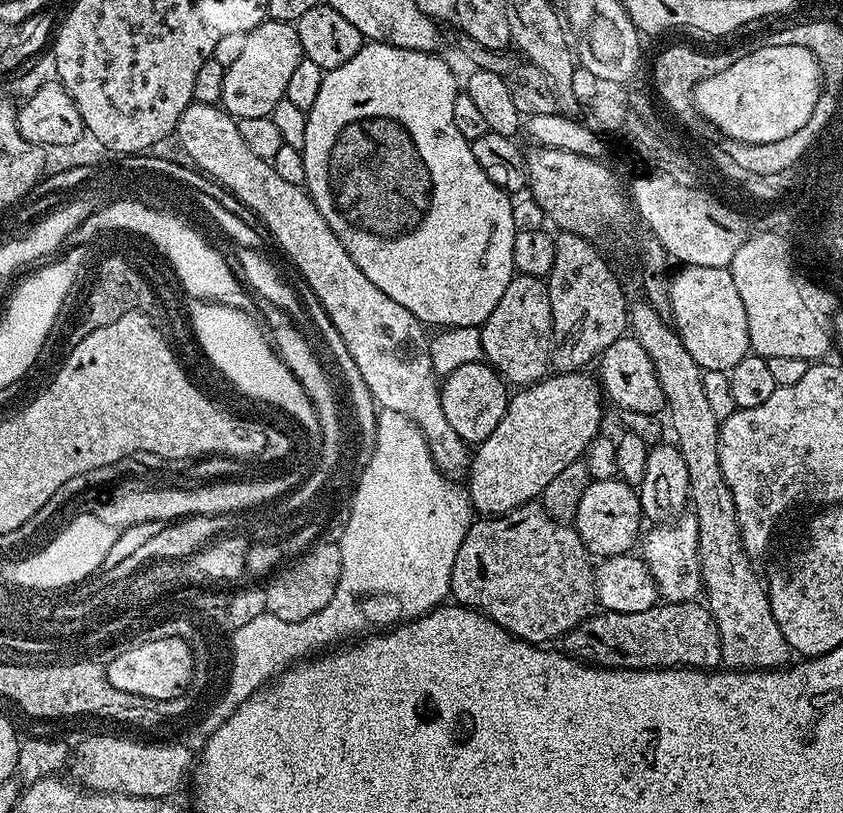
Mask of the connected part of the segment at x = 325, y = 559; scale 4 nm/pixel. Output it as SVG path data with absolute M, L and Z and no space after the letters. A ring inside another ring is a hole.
M336 542L320 543L313 543L307 551L291 561L293 564L289 568L281 567L276 573L281 572L269 584L263 585L267 615L282 618L282 622L302 622L310 618L310 614L318 614L318 610L322 610L322 606L334 598L334 590L342 574L342 550Z

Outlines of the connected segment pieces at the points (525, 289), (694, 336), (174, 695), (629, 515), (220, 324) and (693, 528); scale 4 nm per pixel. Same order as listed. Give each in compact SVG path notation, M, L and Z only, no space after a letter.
M513 275L510 286L506 286L506 294L498 298L498 306L494 306L490 318L486 318L479 329L483 359L509 385L537 384L549 375L553 350L550 294L541 277Z
M683 265L681 272L671 277L668 289L672 303L671 323L678 335L682 346L690 350L690 358L698 362L704 372L732 371L744 356L749 355L752 343L750 342L750 326L746 322L746 306L742 306L742 294L738 294L738 286L734 286L734 278L728 268L718 266Z
M179 636L158 638L155 643L144 645L133 643L124 653L106 664L106 671L110 686L114 686L116 690L126 690L126 694L138 694L147 700L177 699L191 686L194 673L191 646L183 643Z
M592 480L586 486L578 504L574 527L576 533L582 538L584 547L596 558L609 556L626 556L637 547L642 536L642 513L640 510L640 497L637 489L625 480Z
M205 300L192 308L200 340L208 349L208 355L216 360L216 364L220 364L220 368L224 368L224 371L228 372L242 388L248 392L256 392L258 396L268 397L268 400L276 401L276 404L284 405L284 408L289 409L302 425L308 424L308 428L316 432L320 420L316 416L312 401L304 392L304 387L281 362L280 353L270 343L269 337L265 333L265 337L260 333L259 326L247 314L243 308L218 304L213 300Z
M684 514L671 522L652 526L642 536L642 559L660 591L660 600L669 604L687 604L695 601L702 592L700 579L700 551L698 550L698 526L695 515Z

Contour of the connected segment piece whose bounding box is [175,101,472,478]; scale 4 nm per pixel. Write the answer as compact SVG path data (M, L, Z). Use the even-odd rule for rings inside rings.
M193 101L179 119L175 131L176 139L178 138L183 150L191 159L189 161L199 171L223 185L240 201L246 202L246 206L254 210L265 229L268 228L285 254L290 257L291 262L296 265L305 279L305 285L315 292L315 296L318 297L331 322L342 336L375 403L383 411L402 414L418 426L420 433L427 440L432 460L441 473L449 478L463 477L471 465L472 456L469 445L458 437L442 411L440 380L433 366L431 343L428 334L424 332L425 325L410 313L410 310L394 302L392 298L383 294L378 286L374 286L374 282L370 282L370 278L367 278L350 258L350 254L346 252L337 235L330 230L329 223L322 217L321 211L314 206L307 191L301 185L279 177L271 161L257 157L243 140L236 121L235 117L229 115L219 105Z

